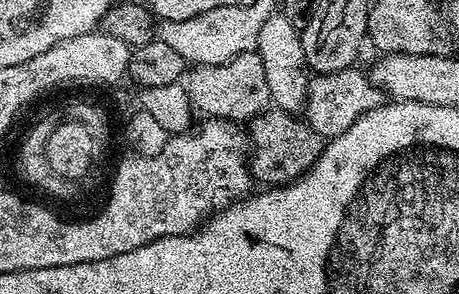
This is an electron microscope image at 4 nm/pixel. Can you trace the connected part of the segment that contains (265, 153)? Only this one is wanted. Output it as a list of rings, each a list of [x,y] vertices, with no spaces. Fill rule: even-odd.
[[[274,106],[250,121],[249,128],[251,128],[251,136],[249,132],[251,174],[258,179],[260,176],[267,186],[290,184],[292,180],[309,171],[323,152],[324,137],[318,136],[306,119],[283,112]]]

